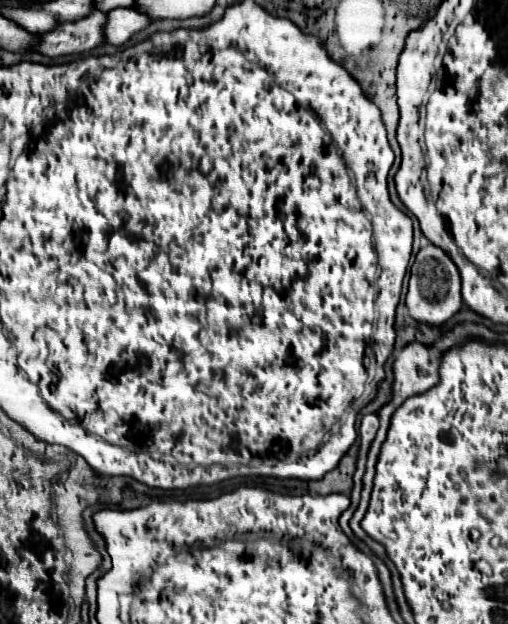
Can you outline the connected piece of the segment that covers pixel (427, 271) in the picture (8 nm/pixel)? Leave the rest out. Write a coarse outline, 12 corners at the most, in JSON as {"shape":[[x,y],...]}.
{"shape":[[432,244],[412,264],[406,308],[442,326],[462,308],[458,268]]}

